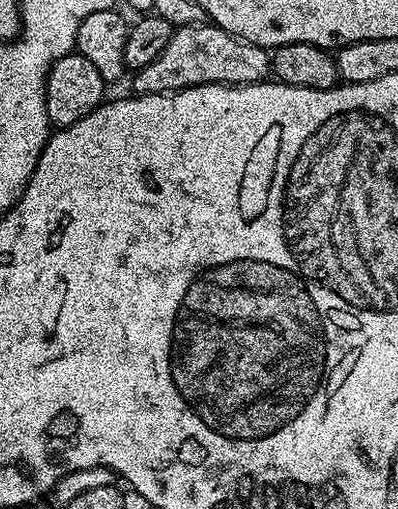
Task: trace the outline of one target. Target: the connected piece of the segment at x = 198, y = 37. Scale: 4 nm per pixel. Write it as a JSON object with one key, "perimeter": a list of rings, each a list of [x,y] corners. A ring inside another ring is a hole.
{"perimeter":[[[178,27],[173,32],[167,49],[159,53],[151,65],[136,72],[133,91],[138,95],[159,95],[198,87],[204,83],[224,83],[226,87],[245,87],[249,83],[263,83],[271,75],[271,55],[254,43],[247,43],[222,27]]]}

